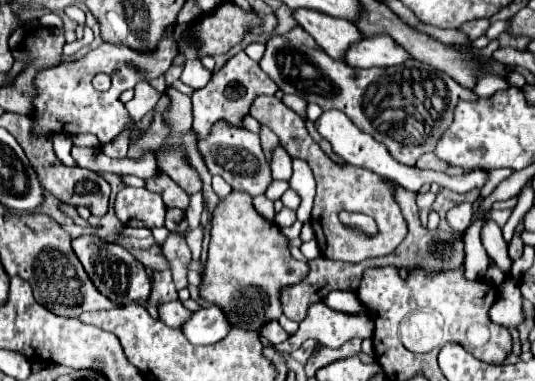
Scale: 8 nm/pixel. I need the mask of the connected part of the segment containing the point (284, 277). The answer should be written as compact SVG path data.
M233 190L219 202L211 220L209 258L201 284L201 296L223 308L235 328L259 332L265 322L277 320L283 314L279 290L301 282L305 274L307 262L291 258L287 238L279 234L275 222L269 222L255 212L249 194Z

